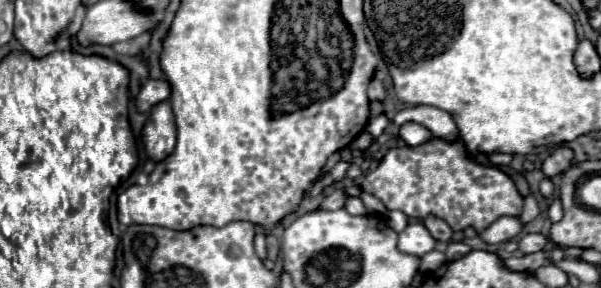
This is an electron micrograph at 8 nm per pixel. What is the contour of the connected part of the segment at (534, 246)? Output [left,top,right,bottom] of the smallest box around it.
[519,234,549,254]

